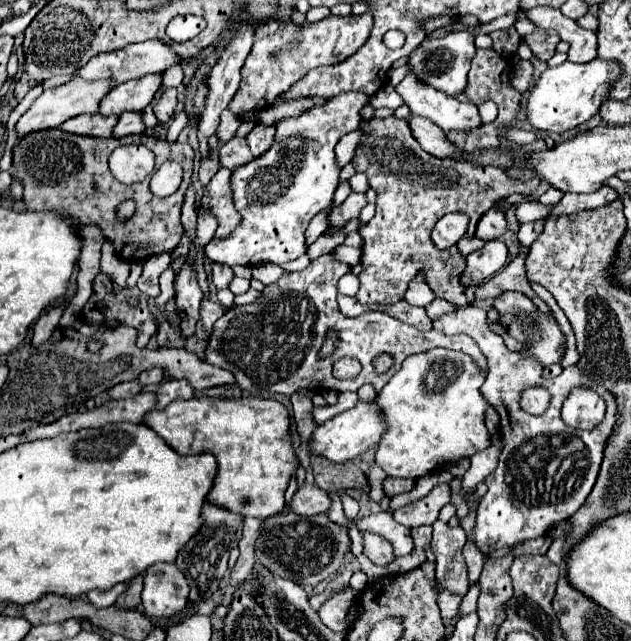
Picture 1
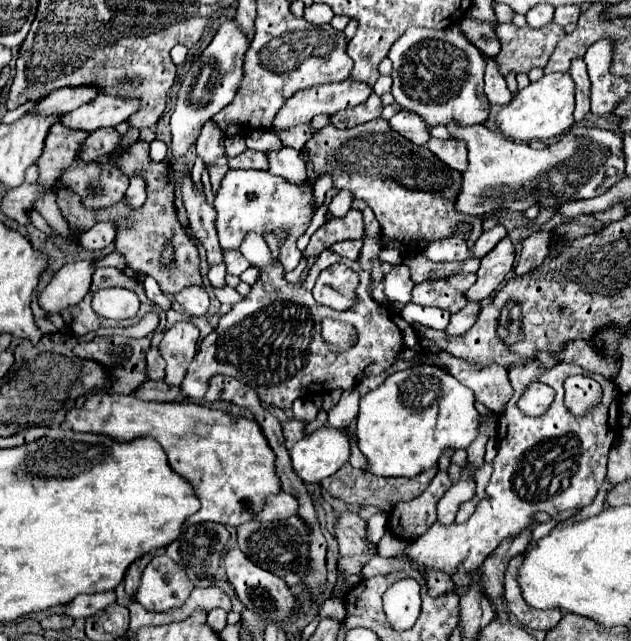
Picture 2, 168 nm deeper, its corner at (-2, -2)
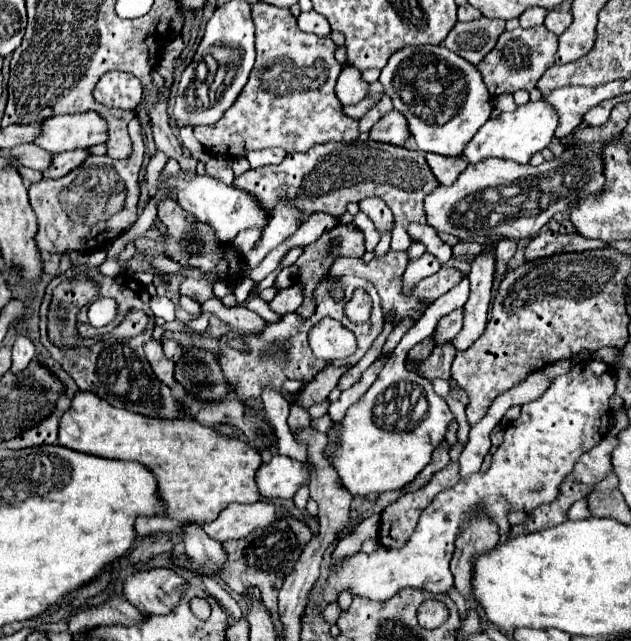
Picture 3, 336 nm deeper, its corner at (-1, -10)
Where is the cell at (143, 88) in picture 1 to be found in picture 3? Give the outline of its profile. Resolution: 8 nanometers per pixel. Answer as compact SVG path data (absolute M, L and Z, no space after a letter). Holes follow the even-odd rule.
M96 112L74 116L52 116L40 124L42 132L32 140L50 154L60 154L76 148L90 148L104 144L108 138L106 122Z

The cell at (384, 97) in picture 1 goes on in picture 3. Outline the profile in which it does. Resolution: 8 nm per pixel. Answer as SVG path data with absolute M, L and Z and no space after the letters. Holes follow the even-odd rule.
M544 100L526 102L524 106L518 106L518 110L514 112L502 112L498 118L488 120L470 140L470 144L464 150L464 156L470 160L470 164L478 164L486 158L504 158L514 160L518 164L528 164L536 152L544 150L550 144L556 126L556 112L550 104L546 104Z

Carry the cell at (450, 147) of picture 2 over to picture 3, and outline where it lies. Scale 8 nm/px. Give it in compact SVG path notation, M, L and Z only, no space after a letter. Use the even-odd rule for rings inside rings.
M426 154L426 162L440 186L454 184L456 178L468 166L466 158L448 158L448 156L440 156L440 154Z

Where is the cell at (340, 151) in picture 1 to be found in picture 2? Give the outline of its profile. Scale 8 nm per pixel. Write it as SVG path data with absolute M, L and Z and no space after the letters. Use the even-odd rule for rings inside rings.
M325 174L319 178L313 187L313 195L315 196L315 204L313 207L317 210L324 202L326 193L332 188L332 177L329 174Z

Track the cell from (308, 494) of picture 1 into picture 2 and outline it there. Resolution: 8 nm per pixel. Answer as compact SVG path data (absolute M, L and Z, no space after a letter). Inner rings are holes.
M279 492L277 496L269 496L265 500L265 508L257 516L257 520L285 520L293 514L297 514L297 498Z

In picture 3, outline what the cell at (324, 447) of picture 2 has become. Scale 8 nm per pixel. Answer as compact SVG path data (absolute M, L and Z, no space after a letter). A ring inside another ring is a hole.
M274 454L272 460L256 472L256 484L264 500L290 500L308 478L310 464L296 464L296 460L280 454Z

